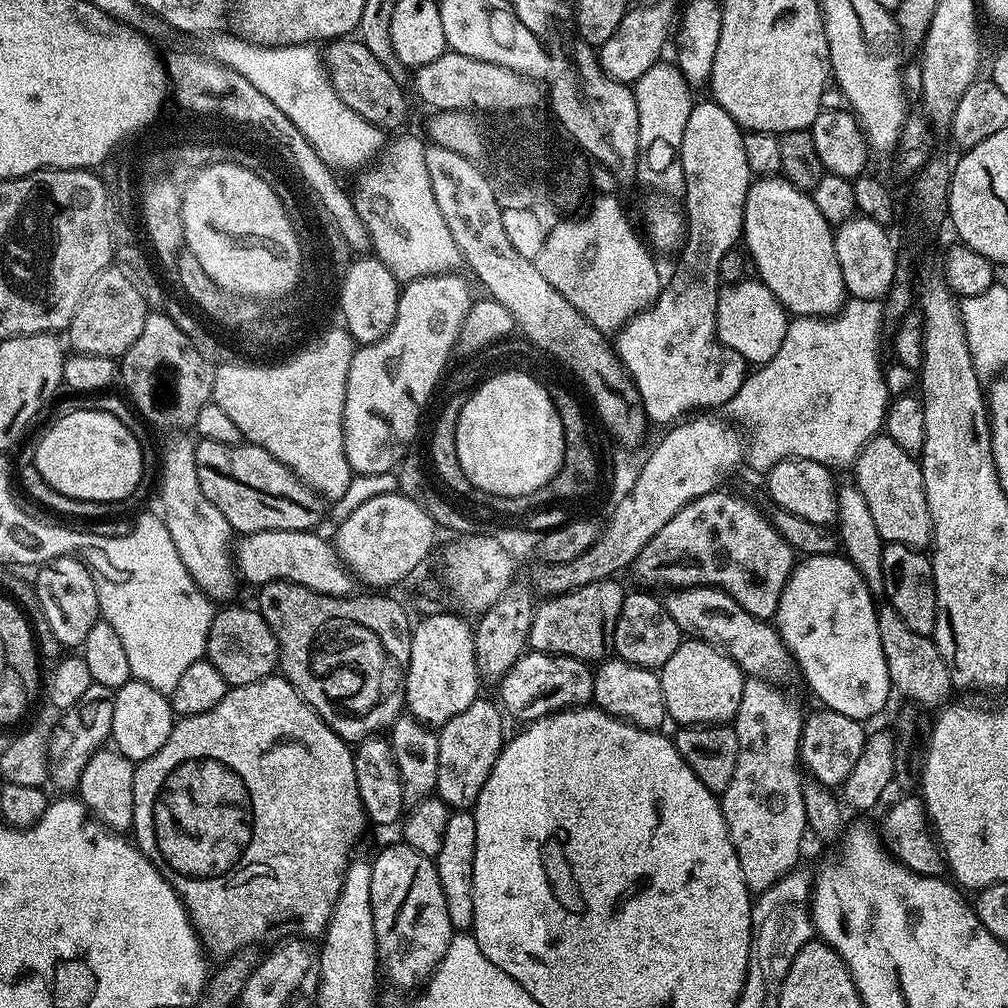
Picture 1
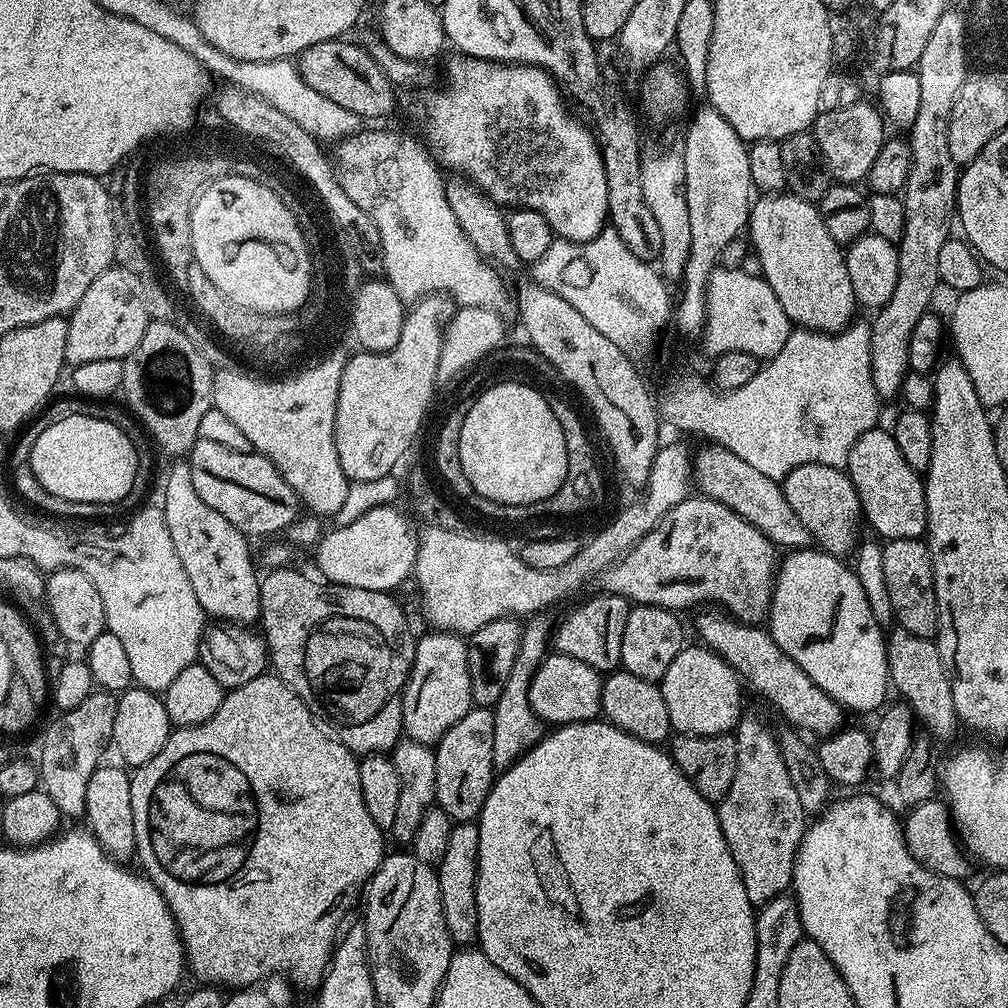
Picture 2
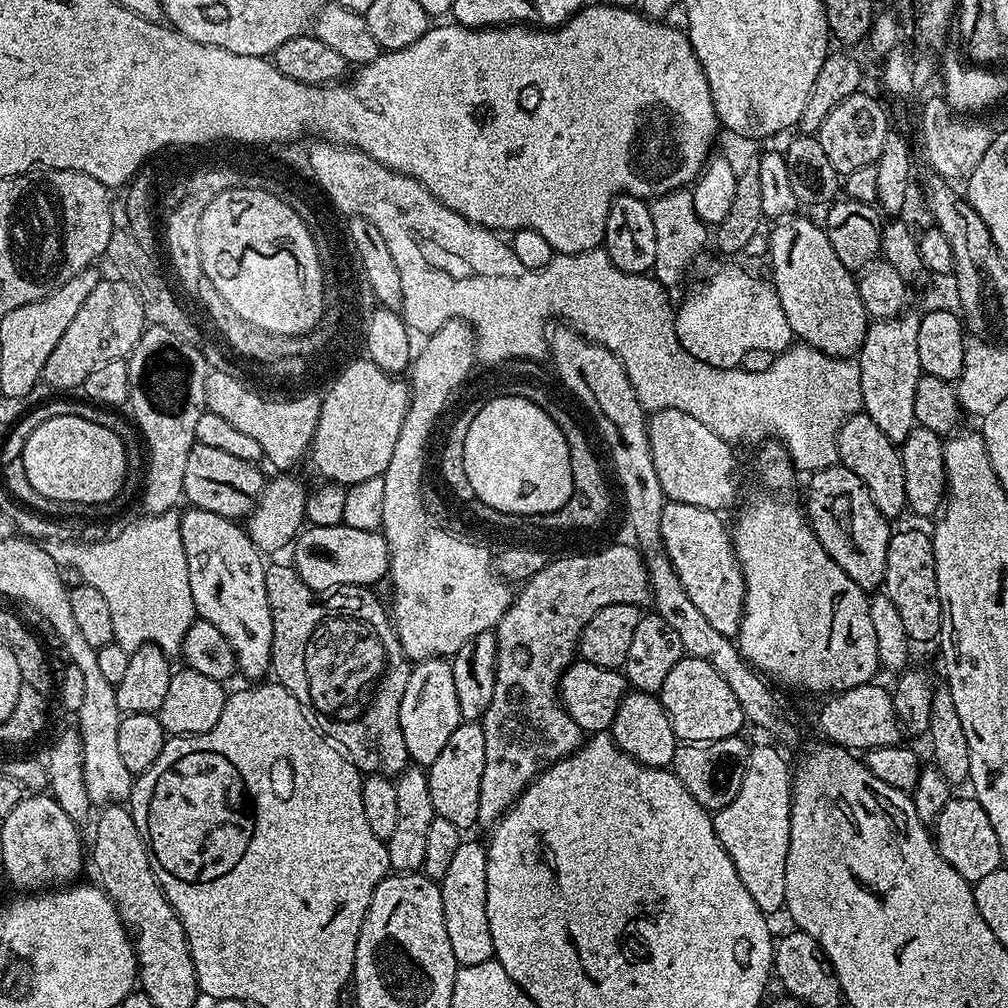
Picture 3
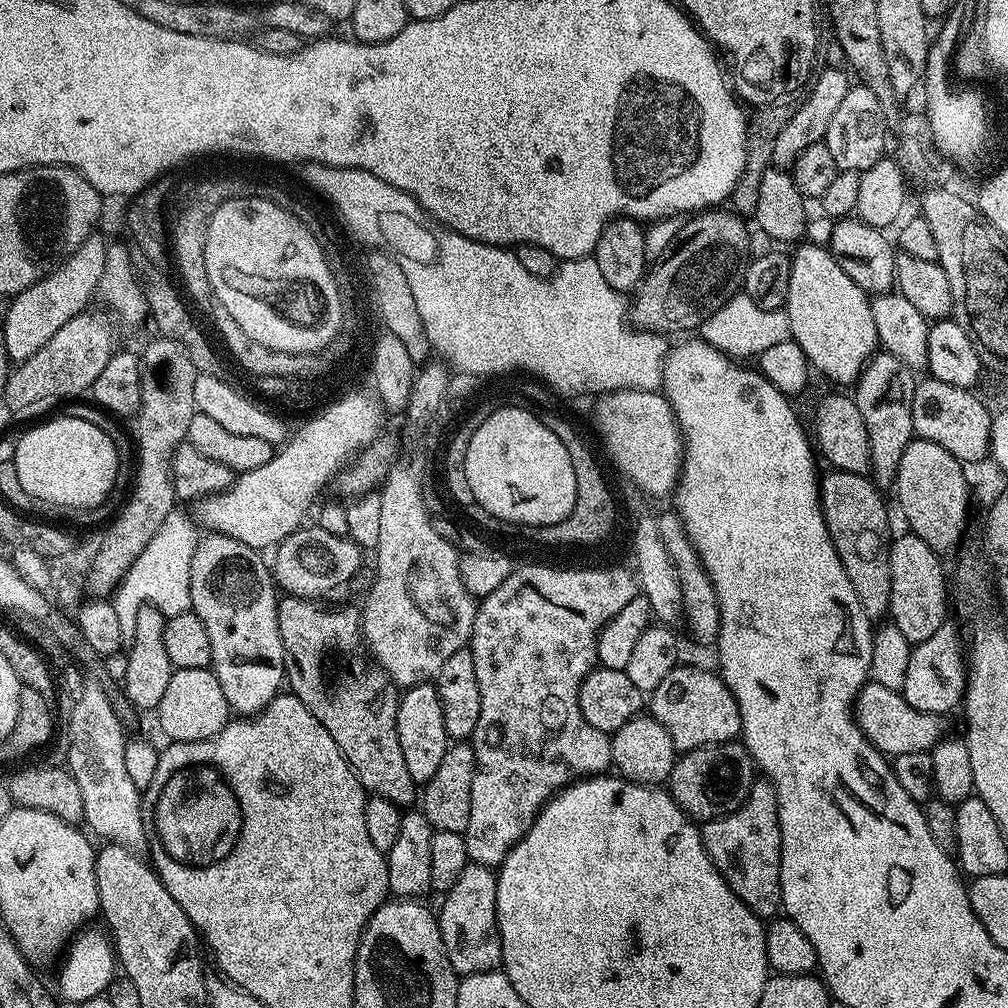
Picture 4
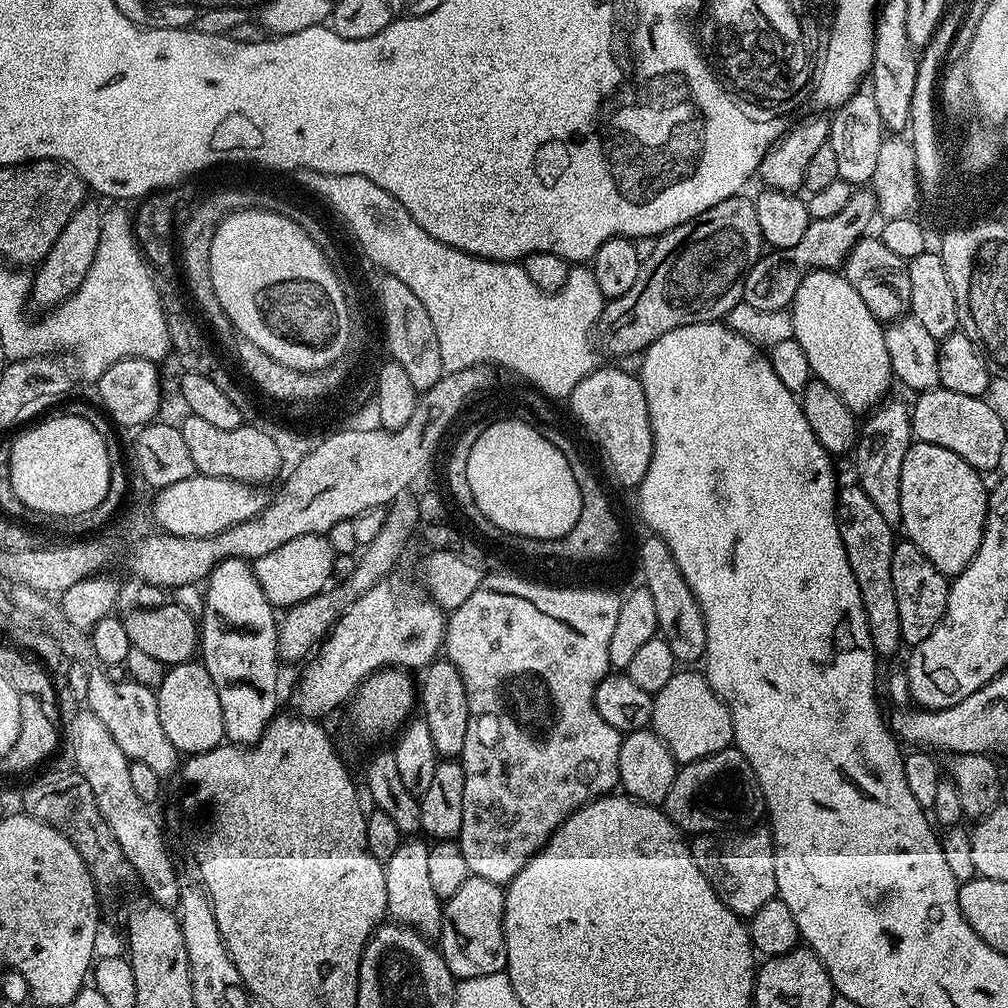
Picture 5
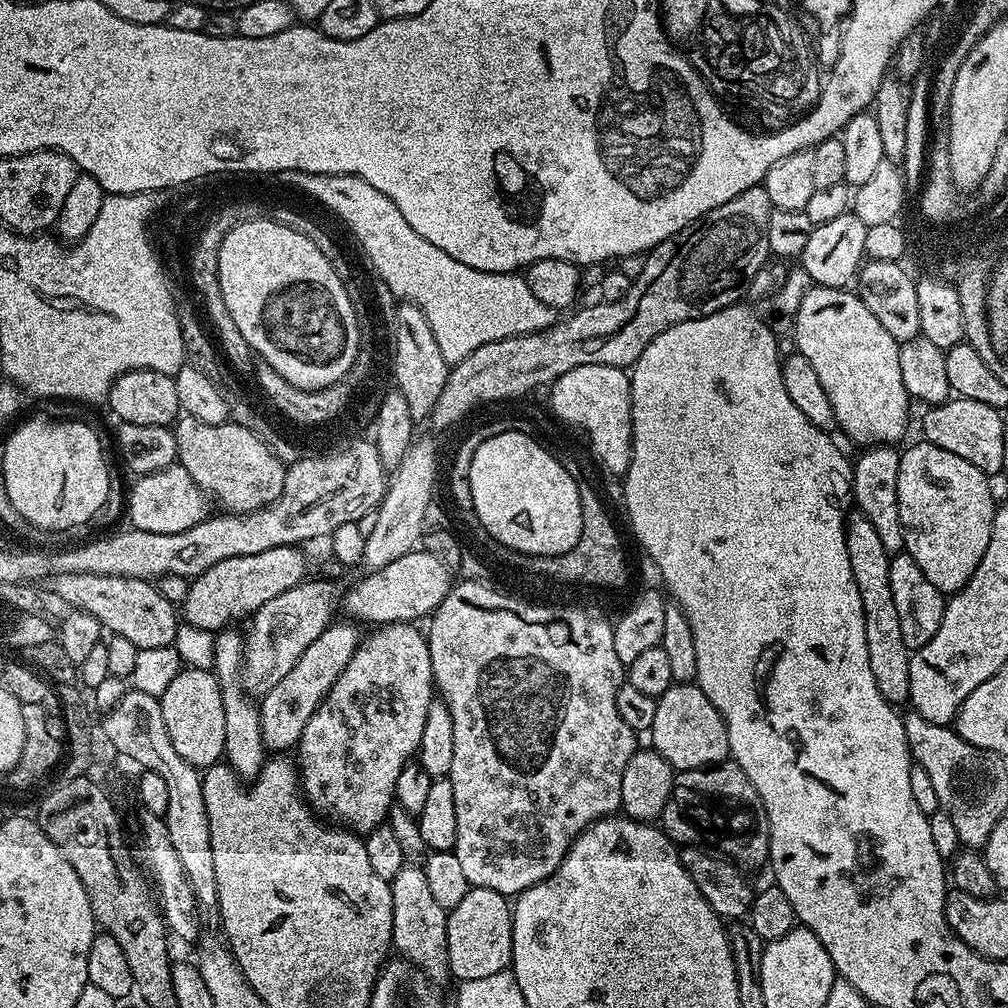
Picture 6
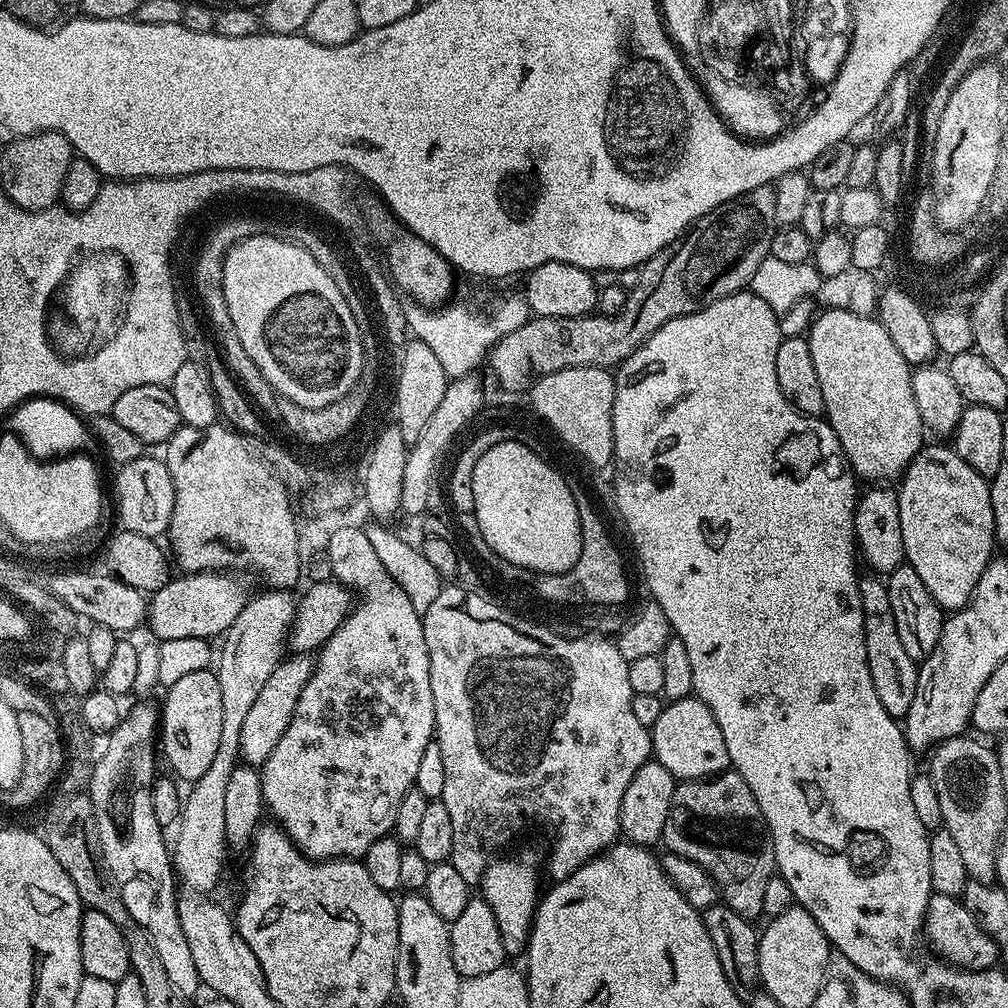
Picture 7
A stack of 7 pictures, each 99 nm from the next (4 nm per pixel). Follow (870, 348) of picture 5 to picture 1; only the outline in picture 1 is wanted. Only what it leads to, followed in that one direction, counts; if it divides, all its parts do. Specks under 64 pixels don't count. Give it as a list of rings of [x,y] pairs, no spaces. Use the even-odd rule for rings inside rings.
[[[773,174],[767,178],[756,178],[753,179],[752,185],[748,188],[748,193],[746,194],[746,202],[744,203],[744,230],[742,233],[742,244],[743,247],[748,247],[747,255],[750,257],[752,255],[752,260],[754,263],[756,263],[756,272],[755,275],[759,278],[760,281],[763,282],[769,288],[769,290],[772,291],[772,293],[778,298],[778,302],[781,304],[781,306],[784,307],[793,317],[799,318],[801,316],[835,316],[837,312],[840,311],[841,308],[844,307],[846,303],[846,293],[844,290],[844,279],[842,278],[842,266],[838,266],[838,254],[834,250],[834,242],[836,241],[836,237],[834,235],[834,228],[833,225],[829,224],[828,220],[826,218],[822,218],[822,210],[818,210],[818,206],[814,206],[814,202],[812,201],[811,195],[805,189],[802,188],[796,188],[789,182],[789,180],[785,180],[781,178],[779,175]]]

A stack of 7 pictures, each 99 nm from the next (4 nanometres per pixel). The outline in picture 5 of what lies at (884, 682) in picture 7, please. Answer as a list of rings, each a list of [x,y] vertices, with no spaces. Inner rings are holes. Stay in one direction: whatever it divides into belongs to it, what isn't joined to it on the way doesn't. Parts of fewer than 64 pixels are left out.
[[[849,482],[845,488],[843,485],[836,493],[836,521],[850,570],[854,570],[854,582],[858,582],[858,594],[862,598],[872,648],[877,657],[892,656],[902,648],[898,598],[894,598],[894,578],[890,574],[890,562],[896,549],[892,540],[893,525],[888,524],[882,514],[878,514],[878,506],[870,502],[866,490],[862,490],[855,482]]]

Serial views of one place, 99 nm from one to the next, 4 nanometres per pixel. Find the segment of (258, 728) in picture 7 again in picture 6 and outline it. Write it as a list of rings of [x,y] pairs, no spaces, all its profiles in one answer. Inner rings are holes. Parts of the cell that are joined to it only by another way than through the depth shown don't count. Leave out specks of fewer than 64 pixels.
[[[333,622],[329,624],[328,629],[310,646],[306,646],[306,654],[294,662],[290,674],[274,686],[259,701],[260,722],[262,724],[262,738],[264,747],[269,753],[284,754],[289,750],[295,749],[300,743],[302,730],[306,730],[306,722],[310,722],[310,714],[318,710],[318,706],[324,701],[324,695],[334,686],[338,674],[346,670],[346,662],[355,654],[358,645],[361,643],[361,633],[356,633],[357,625],[352,622]]]

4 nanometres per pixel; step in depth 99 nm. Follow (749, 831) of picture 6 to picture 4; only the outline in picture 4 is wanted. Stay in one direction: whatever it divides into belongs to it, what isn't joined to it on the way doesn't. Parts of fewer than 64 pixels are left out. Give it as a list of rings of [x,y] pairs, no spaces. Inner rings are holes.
[[[740,742],[726,744],[711,744],[705,748],[695,748],[689,752],[679,753],[676,764],[670,770],[666,781],[666,790],[674,798],[674,802],[694,822],[717,820],[734,810],[738,810],[746,802],[752,789],[754,779],[754,765],[752,755]]]

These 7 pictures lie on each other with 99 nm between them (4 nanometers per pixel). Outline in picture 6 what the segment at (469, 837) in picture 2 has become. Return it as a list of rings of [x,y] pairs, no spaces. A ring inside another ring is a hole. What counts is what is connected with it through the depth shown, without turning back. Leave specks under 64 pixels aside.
[[[469,887],[466,898],[462,898],[462,902],[458,902],[458,906],[454,906],[448,912],[446,946],[450,954],[448,971],[453,977],[457,976],[457,981],[463,982],[474,978],[486,978],[489,974],[498,974],[505,971],[512,963],[512,951],[514,950],[512,904],[509,897],[498,894],[498,890]]]

